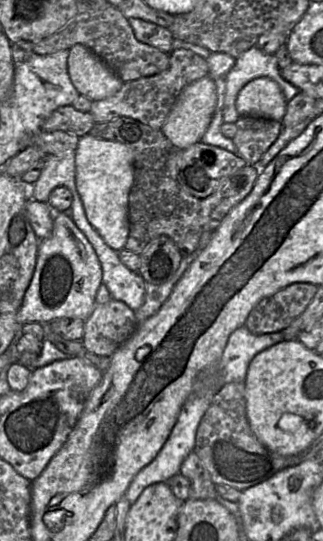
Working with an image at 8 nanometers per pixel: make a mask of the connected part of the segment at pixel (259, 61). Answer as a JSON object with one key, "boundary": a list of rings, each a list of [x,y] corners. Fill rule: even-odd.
{"boundary":[[[257,46],[243,52],[225,76],[226,90],[223,103],[223,123],[235,123],[240,115],[236,110],[236,99],[240,90],[251,80],[268,77],[278,83],[285,99],[290,101],[300,89],[285,80],[275,54],[266,54]]]}

